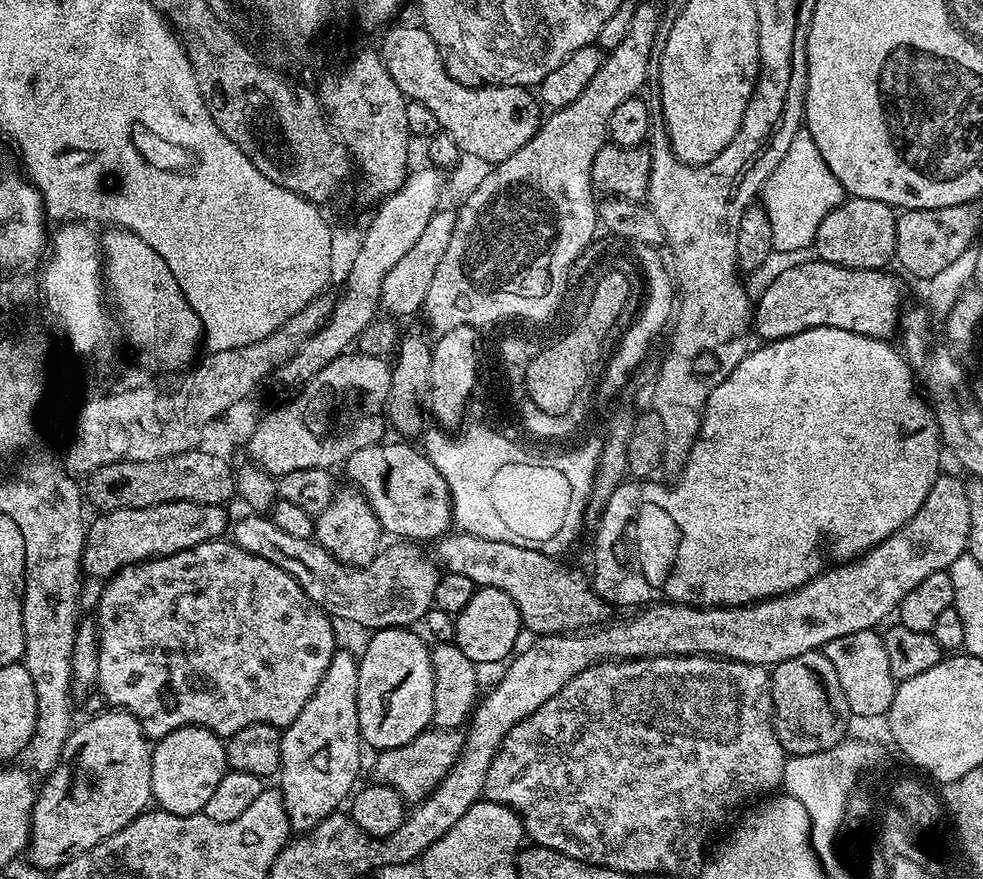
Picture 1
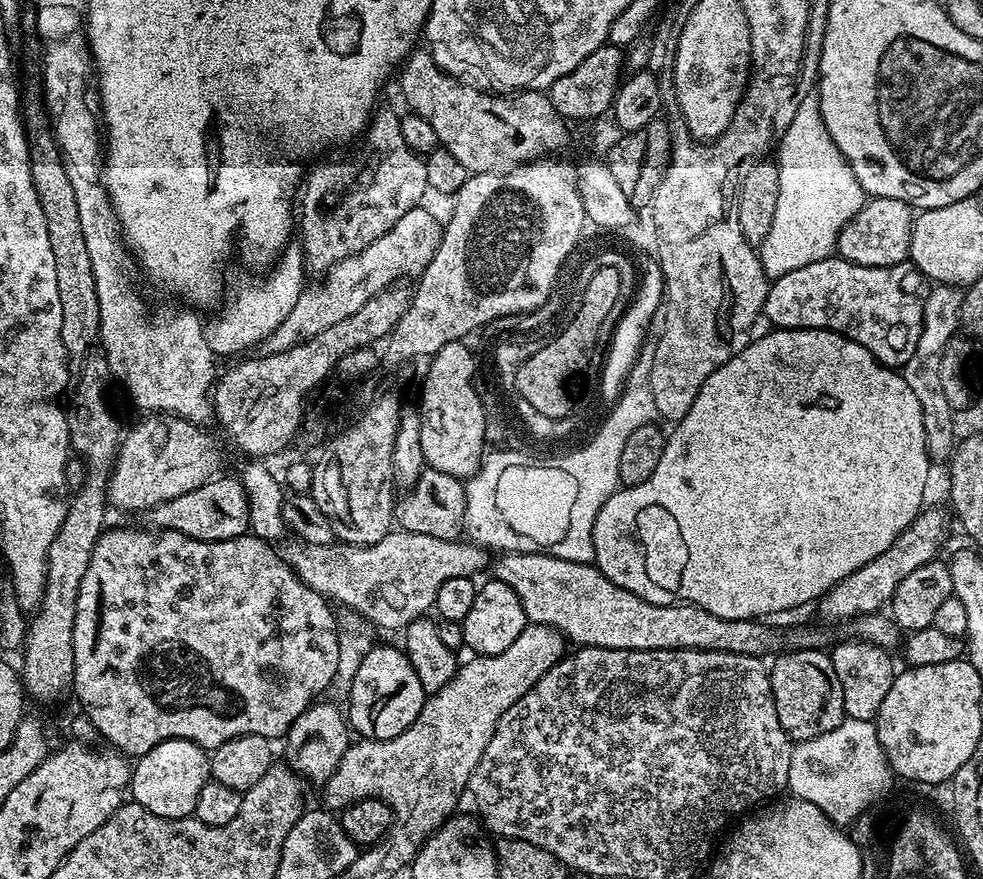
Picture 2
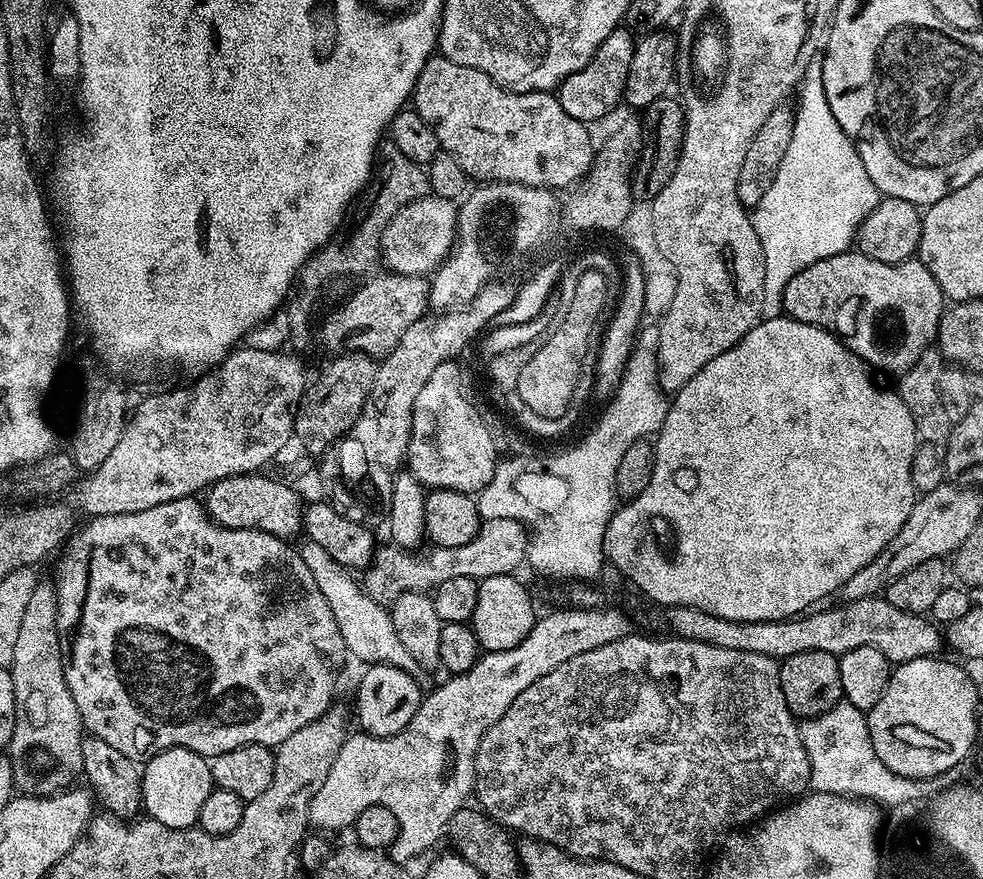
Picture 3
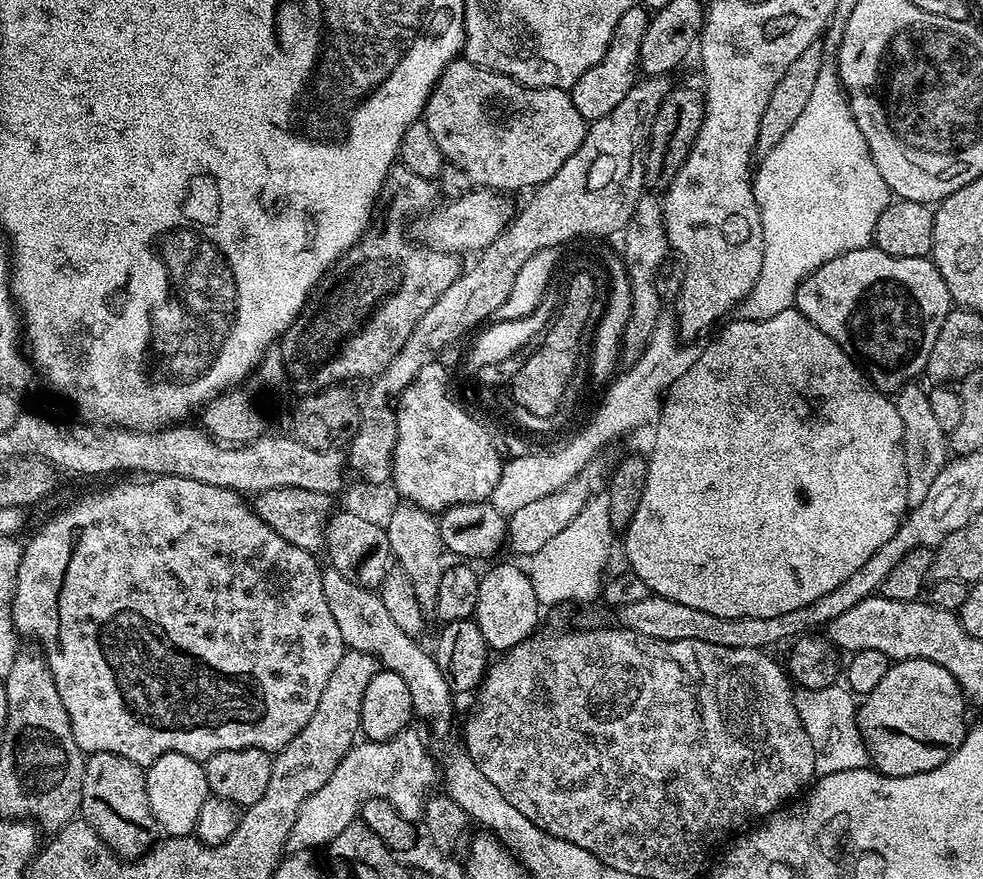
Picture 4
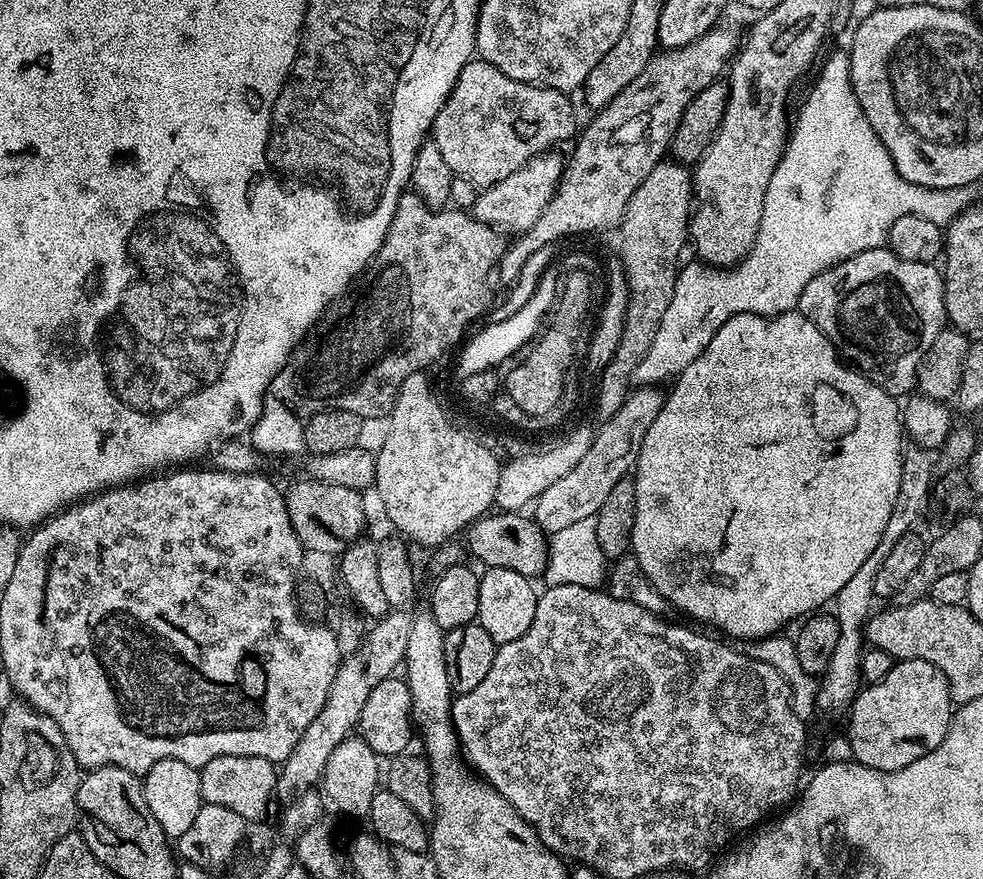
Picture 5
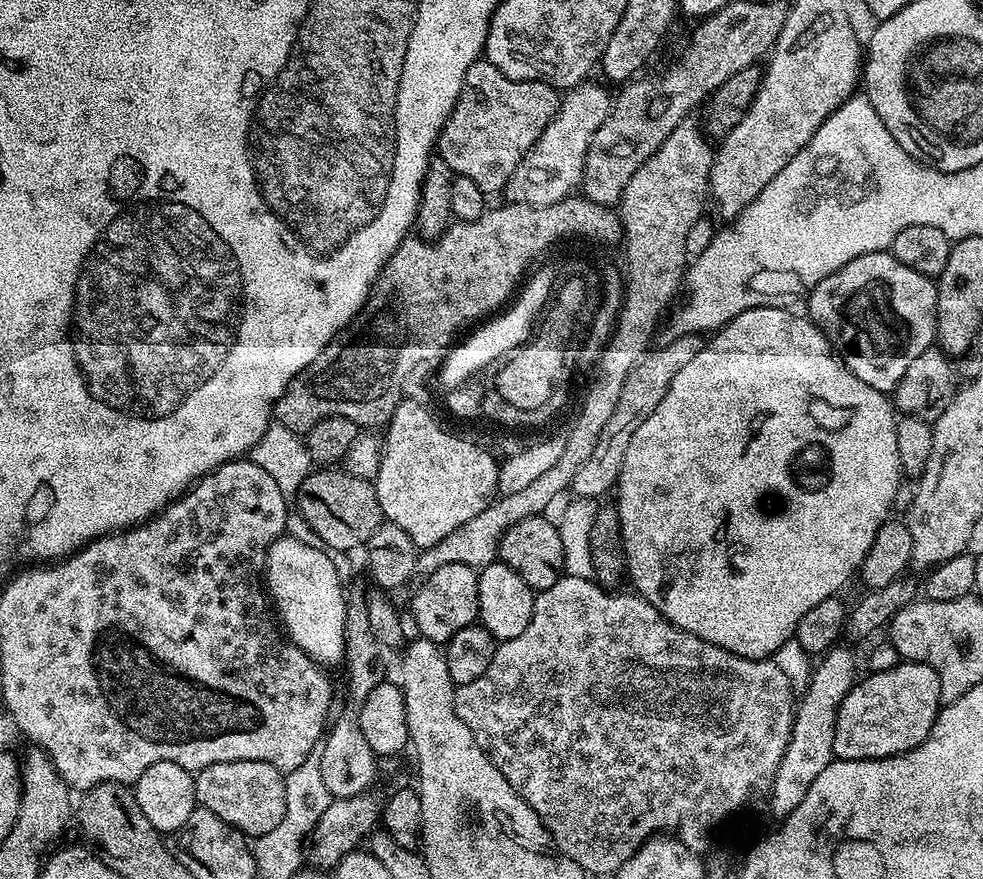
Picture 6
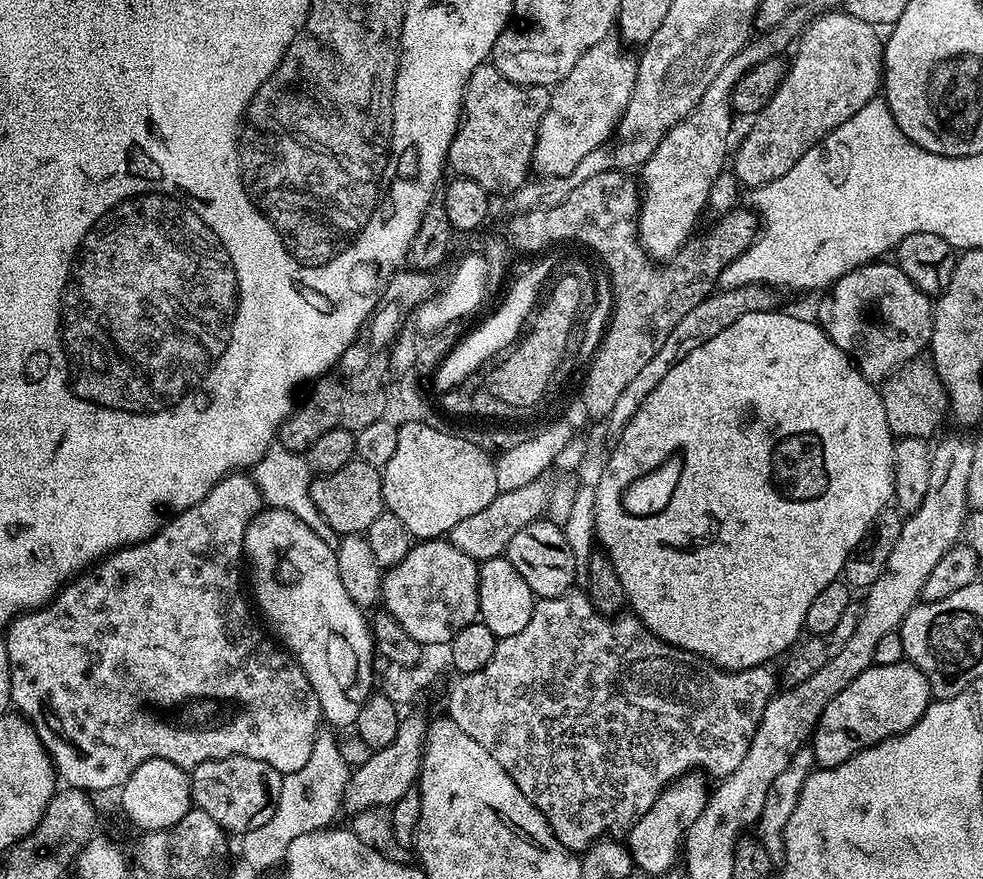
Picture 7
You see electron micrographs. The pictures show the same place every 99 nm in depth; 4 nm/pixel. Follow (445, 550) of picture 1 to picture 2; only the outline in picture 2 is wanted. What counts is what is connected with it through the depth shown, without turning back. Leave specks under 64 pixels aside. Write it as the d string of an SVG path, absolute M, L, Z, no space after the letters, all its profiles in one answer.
M535 550L528 551L504 554L496 564L495 579L506 582L506 586L518 594L518 602L522 602L528 624L557 628L571 643L573 640L573 645L614 650L696 648L699 652L729 652L761 658L781 651L780 636L768 625L771 623L723 620L718 618L718 614L710 614L710 610L702 610L687 602L646 602L638 598L638 594L630 594L630 590L614 586L614 582L603 576L595 563L570 562Z

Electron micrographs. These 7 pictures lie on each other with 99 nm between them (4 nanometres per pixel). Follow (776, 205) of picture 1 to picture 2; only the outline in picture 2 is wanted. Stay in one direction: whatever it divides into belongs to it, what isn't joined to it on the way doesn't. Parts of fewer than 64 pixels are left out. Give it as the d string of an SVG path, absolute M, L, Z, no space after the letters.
M810 94L802 98L802 106L794 113L794 122L779 137L780 181L778 182L778 208L774 210L774 220L770 222L770 234L766 234L763 244L759 245L760 263L764 265L764 274L775 278L782 274L790 274L790 270L798 270L798 266L810 266L810 262L827 260L836 252L836 239L841 230L862 210L866 203L866 194L848 165L848 159L838 150L834 138L826 128L826 122L820 113L819 95Z

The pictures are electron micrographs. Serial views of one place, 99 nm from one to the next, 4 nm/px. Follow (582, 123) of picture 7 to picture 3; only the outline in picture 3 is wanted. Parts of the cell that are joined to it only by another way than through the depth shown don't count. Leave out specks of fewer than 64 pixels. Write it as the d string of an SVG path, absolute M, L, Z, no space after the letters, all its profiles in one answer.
M431 194L410 202L393 214L382 231L382 260L397 276L427 277L448 259L456 242L457 205Z

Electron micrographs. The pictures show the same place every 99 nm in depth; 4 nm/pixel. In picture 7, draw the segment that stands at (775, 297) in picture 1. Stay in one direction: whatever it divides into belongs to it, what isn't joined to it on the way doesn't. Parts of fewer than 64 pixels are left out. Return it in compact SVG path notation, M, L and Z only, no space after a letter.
M869 262L861 268L850 270L838 278L830 290L823 293L820 305L816 308L815 319L820 329L830 337L834 346L838 346L859 368L866 379L883 382L896 368L901 368L908 360L915 360L920 352L929 347L932 338L933 301L925 292L918 290L895 262Z

